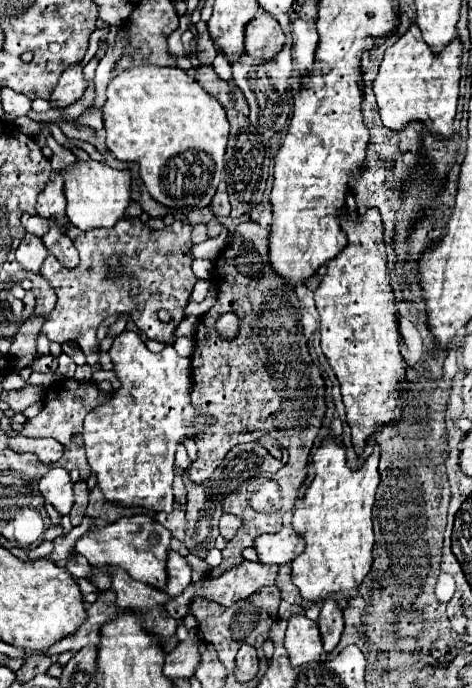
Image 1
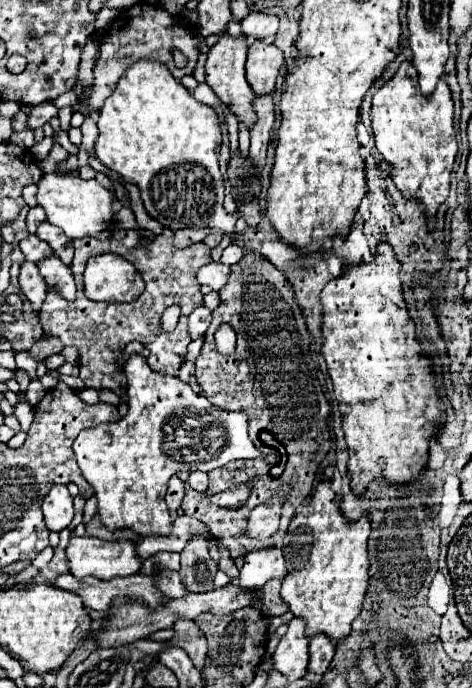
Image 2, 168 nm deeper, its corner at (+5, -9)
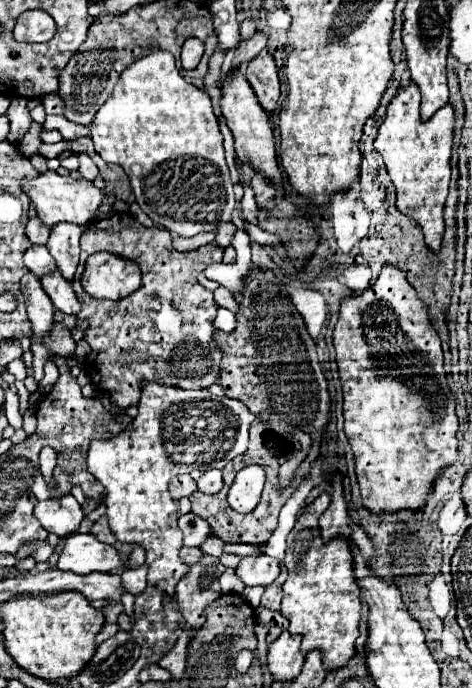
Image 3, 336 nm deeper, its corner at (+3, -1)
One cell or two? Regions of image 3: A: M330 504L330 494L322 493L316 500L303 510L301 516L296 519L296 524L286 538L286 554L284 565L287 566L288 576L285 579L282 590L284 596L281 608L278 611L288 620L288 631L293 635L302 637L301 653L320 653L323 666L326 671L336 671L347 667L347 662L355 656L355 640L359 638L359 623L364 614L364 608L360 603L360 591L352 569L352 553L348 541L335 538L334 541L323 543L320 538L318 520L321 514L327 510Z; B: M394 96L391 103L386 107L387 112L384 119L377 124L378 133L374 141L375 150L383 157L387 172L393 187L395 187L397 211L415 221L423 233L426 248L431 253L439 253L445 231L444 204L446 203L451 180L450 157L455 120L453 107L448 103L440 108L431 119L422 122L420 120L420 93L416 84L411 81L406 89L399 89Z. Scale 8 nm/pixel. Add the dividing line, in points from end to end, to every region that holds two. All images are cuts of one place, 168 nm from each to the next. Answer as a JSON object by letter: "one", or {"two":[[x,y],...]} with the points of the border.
{"A":"one","B":"one"}

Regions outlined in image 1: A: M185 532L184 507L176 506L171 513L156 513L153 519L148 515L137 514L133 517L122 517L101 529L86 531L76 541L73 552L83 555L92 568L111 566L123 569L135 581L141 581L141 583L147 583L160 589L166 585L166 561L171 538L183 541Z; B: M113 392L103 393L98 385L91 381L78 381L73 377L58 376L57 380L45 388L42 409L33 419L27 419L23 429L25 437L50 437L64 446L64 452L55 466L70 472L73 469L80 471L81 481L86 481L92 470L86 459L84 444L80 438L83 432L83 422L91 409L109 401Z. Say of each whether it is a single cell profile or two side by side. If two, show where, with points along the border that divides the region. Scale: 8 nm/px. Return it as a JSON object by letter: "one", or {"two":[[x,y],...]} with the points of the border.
{"A":{"two":[[152,520],[159,522],[172,537]]},"B":"one"}

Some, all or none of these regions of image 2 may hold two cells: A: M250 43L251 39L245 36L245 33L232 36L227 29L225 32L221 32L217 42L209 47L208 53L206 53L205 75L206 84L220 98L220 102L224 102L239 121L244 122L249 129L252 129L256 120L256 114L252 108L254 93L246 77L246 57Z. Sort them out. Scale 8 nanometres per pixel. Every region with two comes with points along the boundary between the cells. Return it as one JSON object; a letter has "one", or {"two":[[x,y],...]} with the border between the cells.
{"A":"one"}

